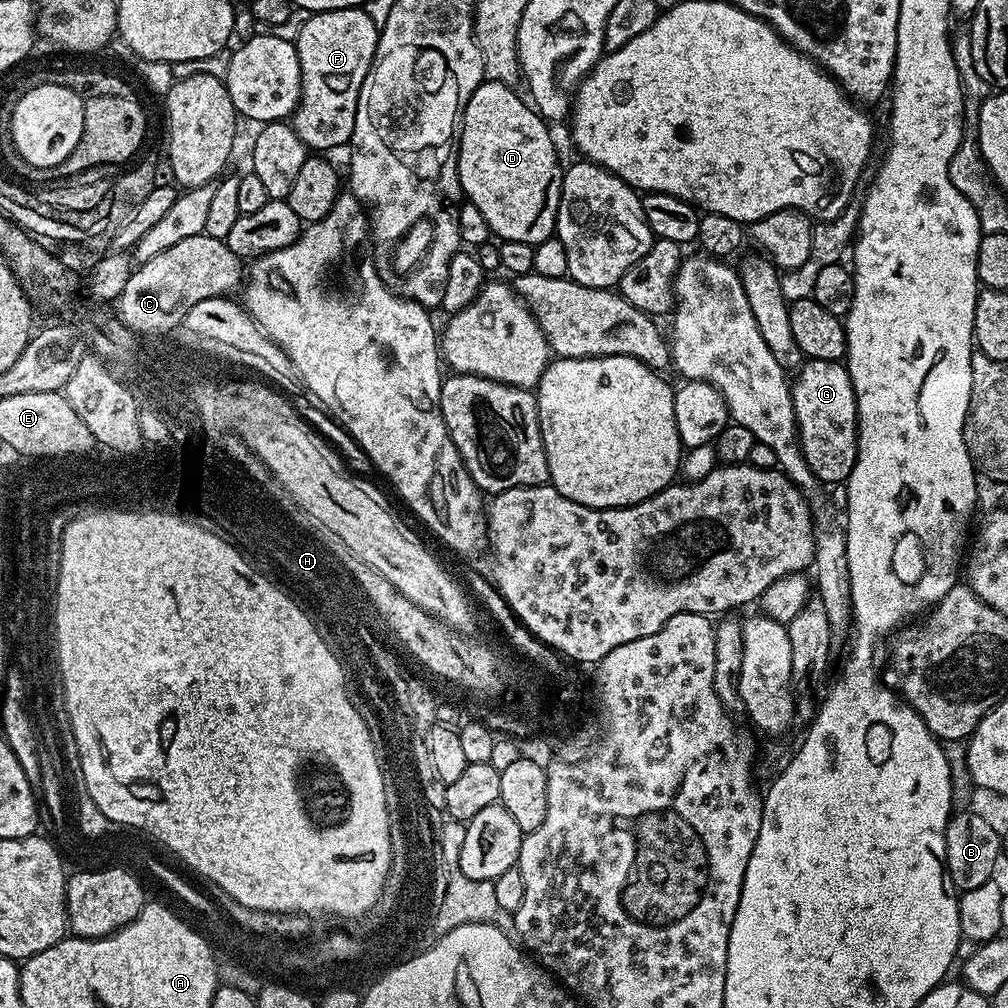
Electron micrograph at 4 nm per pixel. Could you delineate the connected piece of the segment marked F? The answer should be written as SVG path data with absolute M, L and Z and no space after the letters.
M364 8L313 12L294 36L302 70L300 105L290 117L292 129L310 150L347 145L354 134L354 114L362 82L376 56L380 28Z

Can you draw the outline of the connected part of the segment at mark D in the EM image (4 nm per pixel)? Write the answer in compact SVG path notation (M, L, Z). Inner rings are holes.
M484 80L469 91L463 101L462 115L458 121L456 165L463 199L478 206L482 218L486 218L490 226L492 236L500 236L501 241L526 242L535 246L546 242L555 233L564 168L560 164L559 154L556 153L556 144L548 133L549 125L516 90L499 80Z

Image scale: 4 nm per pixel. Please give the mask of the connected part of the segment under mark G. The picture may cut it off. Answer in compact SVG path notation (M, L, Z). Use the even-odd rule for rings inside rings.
M805 359L795 376L790 384L792 405L806 466L810 466L817 481L847 481L854 459L854 386L847 367L838 360Z

